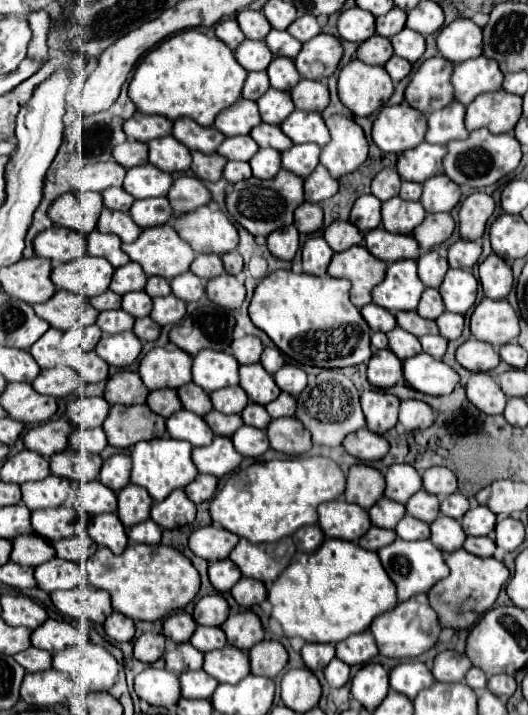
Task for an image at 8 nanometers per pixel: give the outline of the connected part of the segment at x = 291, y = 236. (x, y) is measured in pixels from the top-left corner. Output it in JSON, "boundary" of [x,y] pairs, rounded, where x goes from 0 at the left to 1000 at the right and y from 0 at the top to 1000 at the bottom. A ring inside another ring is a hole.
{"boundary":[[[542,316],[508,330],[508,350],[530,364],[553,364],[564,352],[564,344],[564,322],[557,316]]]}

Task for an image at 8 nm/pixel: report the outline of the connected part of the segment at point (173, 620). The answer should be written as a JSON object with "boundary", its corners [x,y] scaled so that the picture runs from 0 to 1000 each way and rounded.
{"boundary":[[[330,856],[311,867],[311,890],[330,898],[356,898],[371,881],[371,870],[352,856]]]}

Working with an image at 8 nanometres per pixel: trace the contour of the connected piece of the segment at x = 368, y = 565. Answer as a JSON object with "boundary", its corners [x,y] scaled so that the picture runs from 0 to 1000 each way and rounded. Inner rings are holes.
{"boundary":[[[636,752],[614,755],[602,772],[591,772],[591,775],[561,772],[561,778],[553,780],[553,789],[515,817],[508,828],[508,839],[515,845],[515,864],[527,867],[538,890],[545,892],[568,890],[580,898],[625,898],[625,901],[655,895],[663,887],[697,881],[701,870],[712,862],[739,856],[754,845],[750,820],[731,806],[716,775],[682,766],[674,758],[636,755]]]}

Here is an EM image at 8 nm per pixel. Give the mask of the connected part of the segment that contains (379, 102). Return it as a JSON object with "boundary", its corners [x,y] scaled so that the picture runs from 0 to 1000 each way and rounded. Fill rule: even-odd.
{"boundary":[[[667,84],[644,98],[640,134],[670,162],[701,162],[716,157],[742,134],[746,117],[723,92],[697,92]]]}

